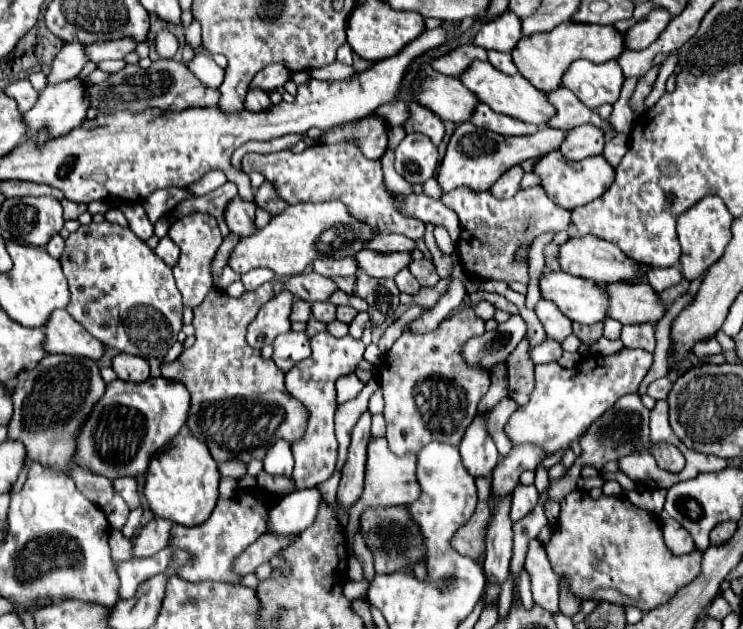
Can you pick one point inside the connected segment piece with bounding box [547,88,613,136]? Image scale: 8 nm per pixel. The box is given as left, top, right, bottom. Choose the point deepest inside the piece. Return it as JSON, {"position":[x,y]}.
{"position":[571,112]}

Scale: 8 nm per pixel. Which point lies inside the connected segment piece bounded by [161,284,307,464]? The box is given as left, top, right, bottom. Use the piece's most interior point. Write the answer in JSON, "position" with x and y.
{"position":[239,406]}

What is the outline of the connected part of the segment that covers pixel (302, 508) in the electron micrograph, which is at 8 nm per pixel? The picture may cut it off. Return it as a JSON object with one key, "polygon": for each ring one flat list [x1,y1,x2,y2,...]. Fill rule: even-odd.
{"polygon":[[305,488,283,496,275,506,269,510,267,520,267,534,275,536,293,536,303,532,305,528,315,522,315,514,319,510,319,502,323,496,317,488]]}

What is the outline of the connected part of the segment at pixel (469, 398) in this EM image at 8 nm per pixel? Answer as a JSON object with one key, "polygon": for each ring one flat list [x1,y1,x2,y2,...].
{"polygon":[[466,306,458,317,443,320,439,328,429,334,401,334,387,352,387,358,383,354,379,378,385,398,387,444,395,456,409,452,417,454,429,442,459,446,467,426,475,418,477,402,491,386,487,372,479,368,467,368,463,358,459,358,459,346,467,338,483,332,483,320,476,316,470,306]]}

